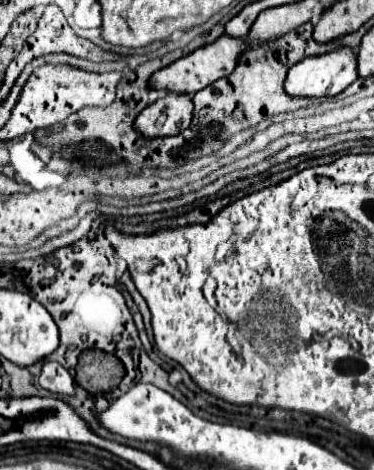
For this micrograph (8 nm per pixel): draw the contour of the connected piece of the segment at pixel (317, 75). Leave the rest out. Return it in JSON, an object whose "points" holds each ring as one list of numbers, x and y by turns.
{"points":[[339,49,311,59,303,59,287,73,285,93,289,97,335,97,357,79,355,67,355,51,351,49]]}

